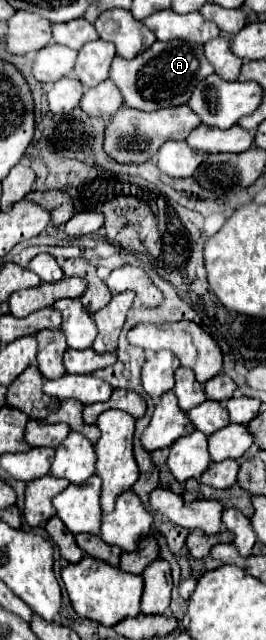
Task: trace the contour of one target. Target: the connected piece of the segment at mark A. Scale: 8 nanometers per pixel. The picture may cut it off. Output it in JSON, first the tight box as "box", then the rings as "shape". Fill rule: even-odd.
{"box":[110,41,214,111],"shape":[[[156,41],[150,49],[140,53],[138,57],[126,61],[122,57],[114,57],[110,67],[110,79],[120,89],[124,97],[124,105],[140,111],[158,111],[166,107],[186,105],[192,89],[214,69],[204,61],[202,45],[192,45],[186,41],[170,41],[160,43]]]}

